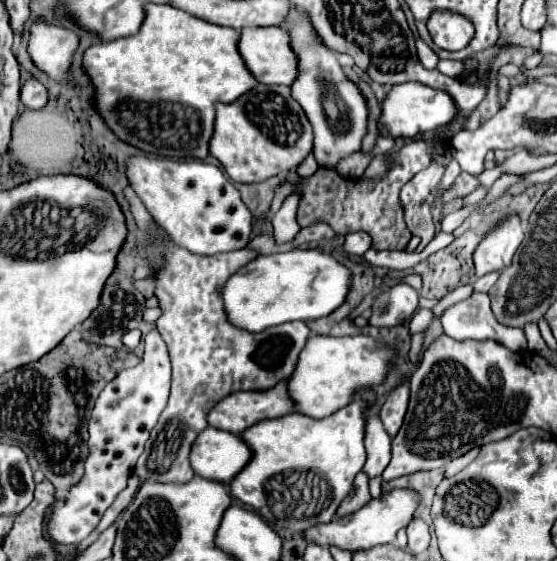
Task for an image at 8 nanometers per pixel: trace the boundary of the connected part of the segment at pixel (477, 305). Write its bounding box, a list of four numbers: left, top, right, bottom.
[440,293,528,351]

